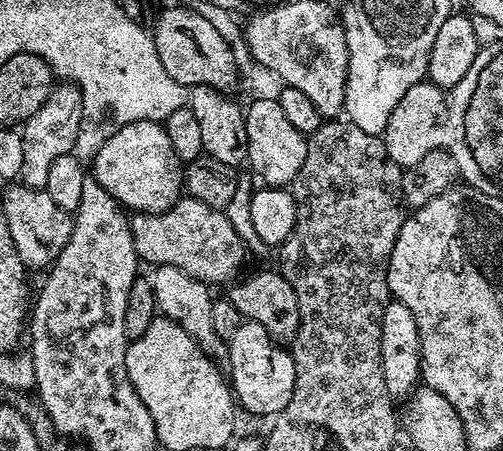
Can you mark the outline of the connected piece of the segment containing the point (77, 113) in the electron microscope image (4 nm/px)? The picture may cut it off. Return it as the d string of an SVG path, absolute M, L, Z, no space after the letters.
M71 81L57 82L52 88L50 97L30 118L22 124L24 144L22 145L22 173L20 179L25 187L43 189L46 176L50 174L50 165L58 161L58 157L69 154L73 150L76 138L80 135L80 119L85 118L84 98L82 93Z

